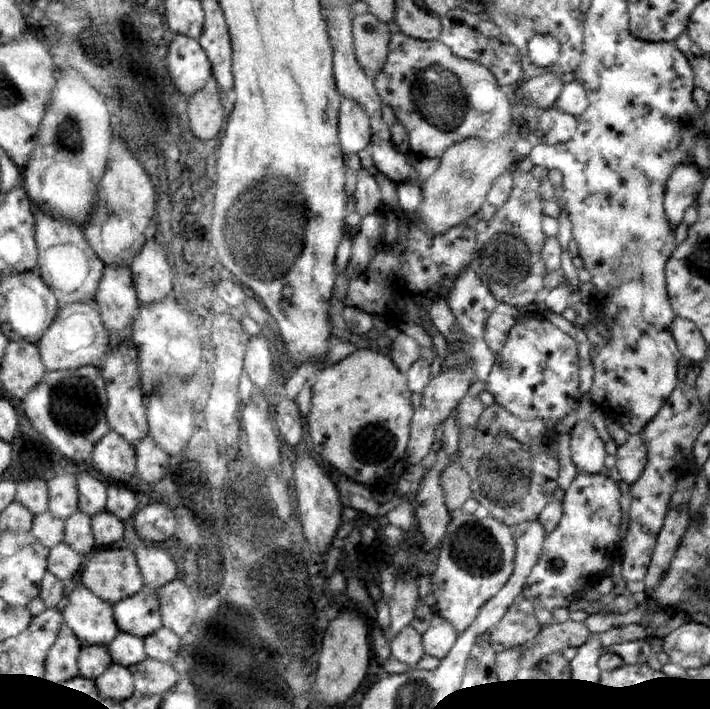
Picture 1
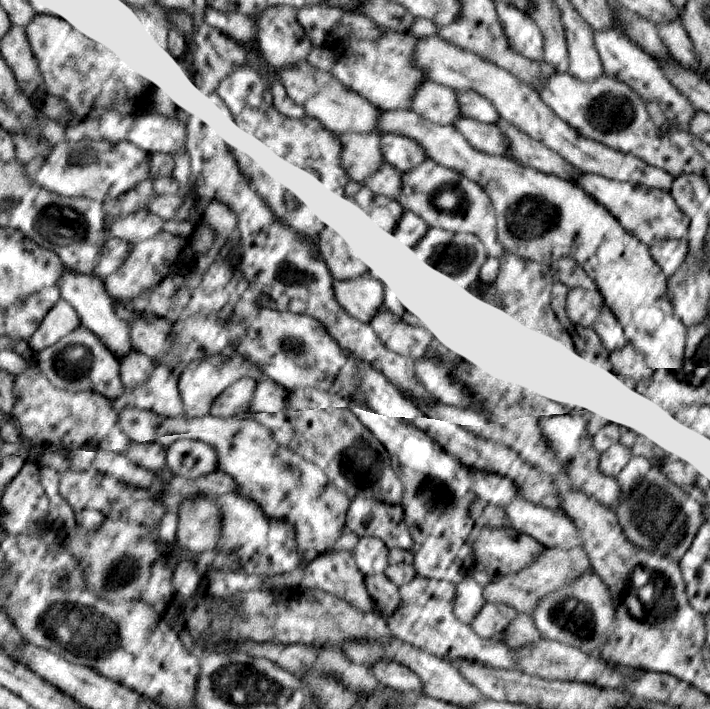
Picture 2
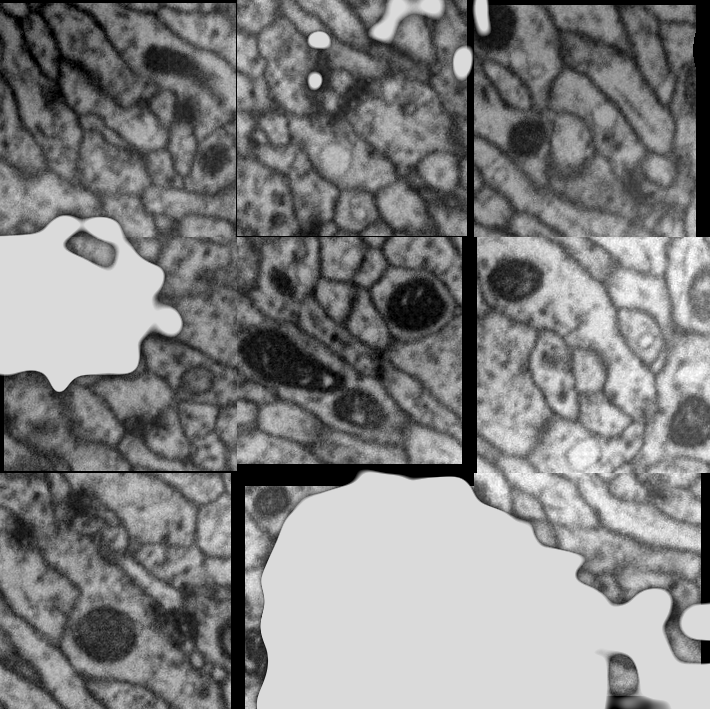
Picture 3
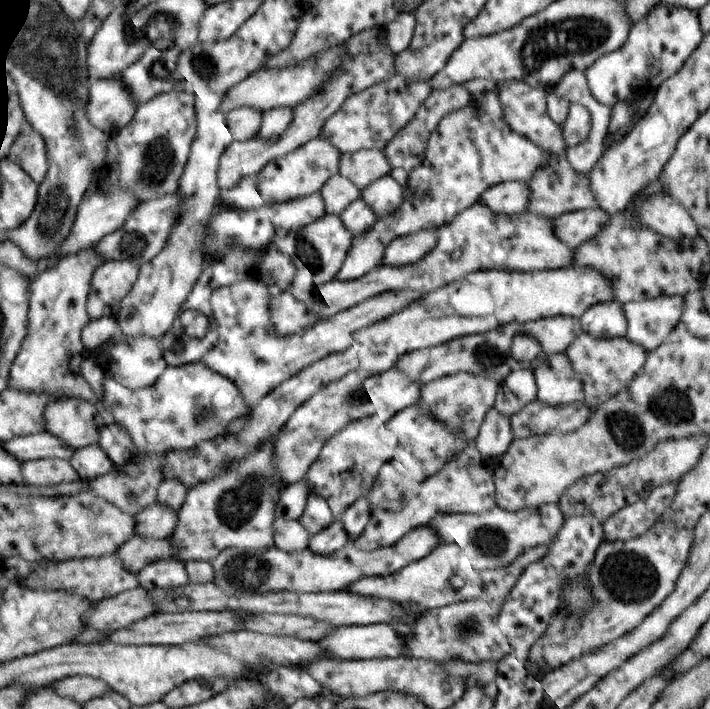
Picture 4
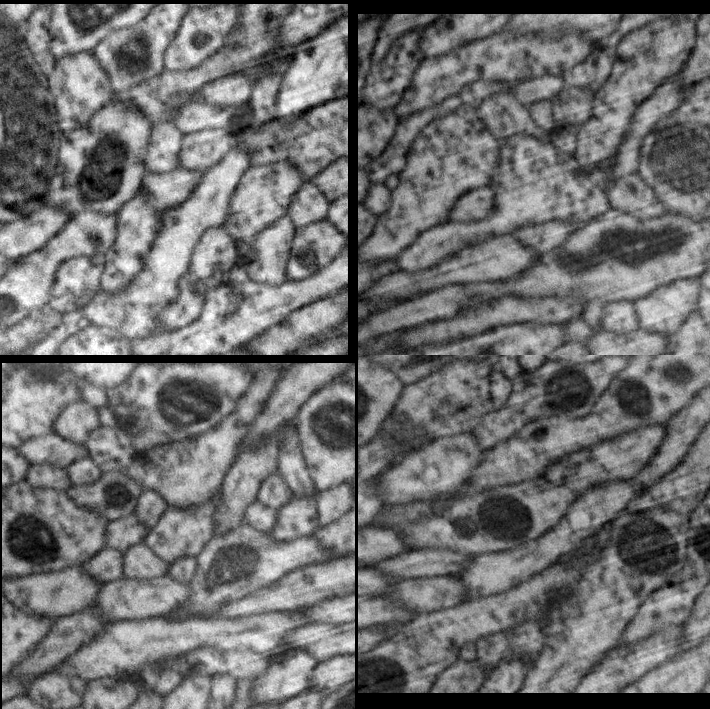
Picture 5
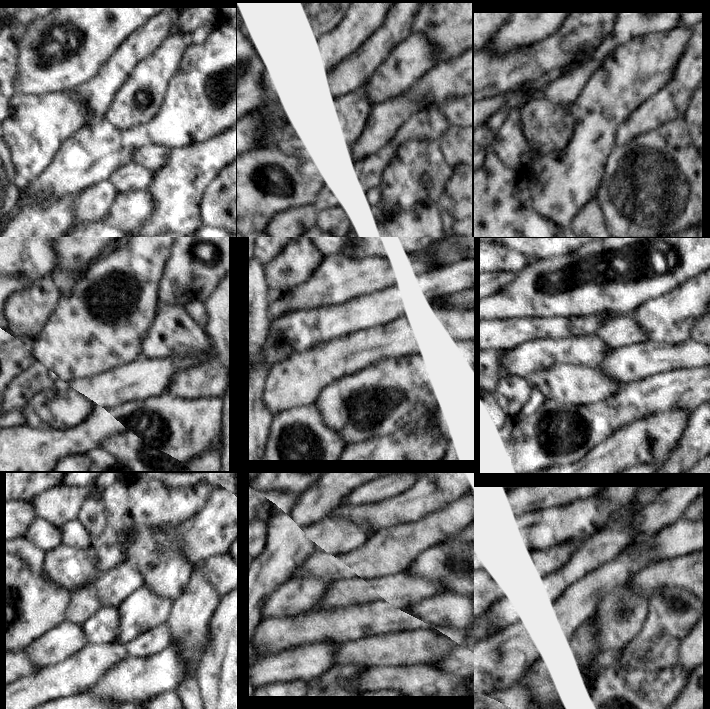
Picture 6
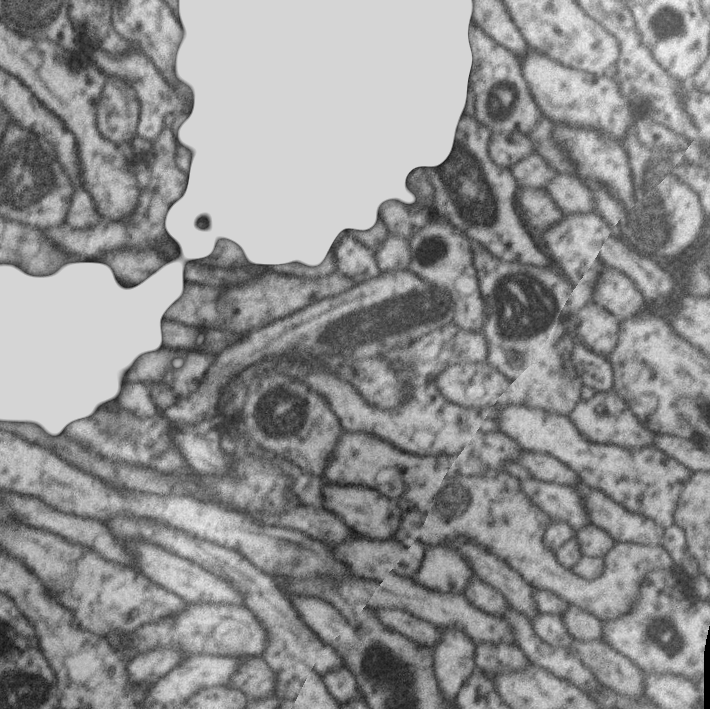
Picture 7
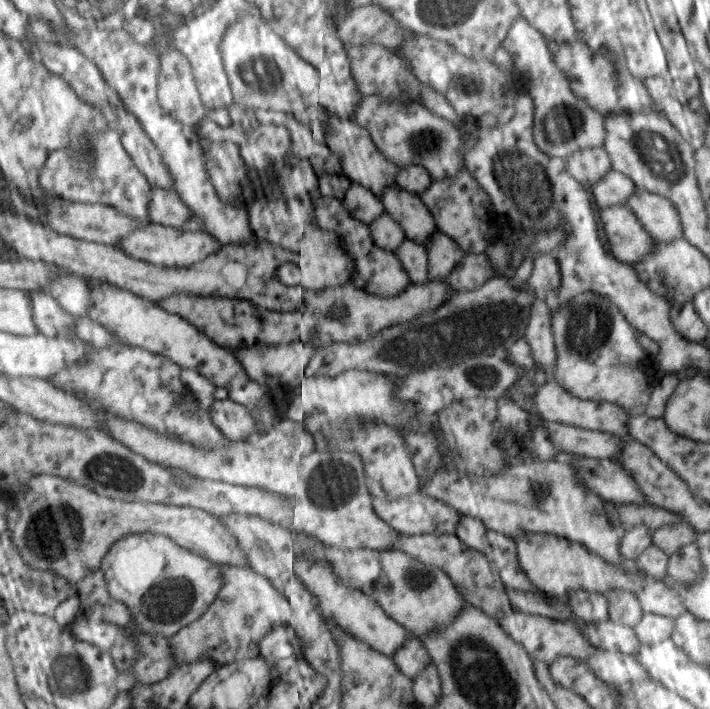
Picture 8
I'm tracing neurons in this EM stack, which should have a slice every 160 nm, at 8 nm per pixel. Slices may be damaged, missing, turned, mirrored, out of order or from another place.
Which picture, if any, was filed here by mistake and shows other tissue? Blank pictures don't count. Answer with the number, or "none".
1

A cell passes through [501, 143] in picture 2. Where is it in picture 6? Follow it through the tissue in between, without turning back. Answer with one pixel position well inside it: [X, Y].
[94, 206]

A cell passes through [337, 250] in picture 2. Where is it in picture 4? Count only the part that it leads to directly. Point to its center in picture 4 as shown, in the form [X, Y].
[383, 196]

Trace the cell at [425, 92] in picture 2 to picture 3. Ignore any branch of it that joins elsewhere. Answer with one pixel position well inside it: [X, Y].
[439, 173]

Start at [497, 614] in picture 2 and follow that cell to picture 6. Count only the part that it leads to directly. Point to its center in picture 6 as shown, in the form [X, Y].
[105, 626]

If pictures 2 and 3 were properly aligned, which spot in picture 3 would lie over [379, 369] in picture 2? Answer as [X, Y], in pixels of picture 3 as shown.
[374, 376]

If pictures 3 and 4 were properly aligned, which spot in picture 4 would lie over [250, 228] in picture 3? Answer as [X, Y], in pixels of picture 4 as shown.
[471, 186]

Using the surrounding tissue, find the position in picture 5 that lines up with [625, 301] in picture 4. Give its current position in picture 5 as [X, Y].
[619, 297]

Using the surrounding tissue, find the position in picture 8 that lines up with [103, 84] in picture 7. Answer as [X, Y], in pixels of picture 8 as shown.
[169, 68]

